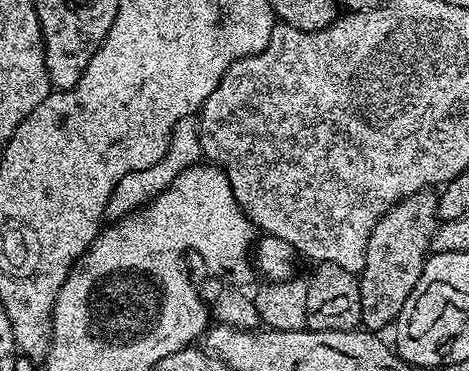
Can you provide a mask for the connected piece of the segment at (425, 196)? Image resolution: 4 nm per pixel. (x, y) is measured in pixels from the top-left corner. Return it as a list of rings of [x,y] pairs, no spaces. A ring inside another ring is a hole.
[[[422,190],[393,208],[377,220],[365,248],[365,268],[358,274],[361,288],[361,322],[372,332],[383,332],[398,318],[409,292],[421,280],[423,264],[429,257],[431,241],[440,220],[437,212],[438,197],[431,190]]]

